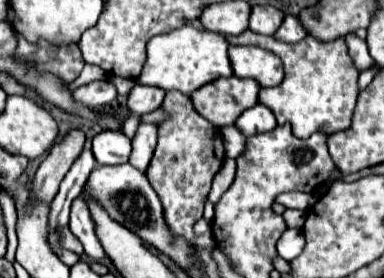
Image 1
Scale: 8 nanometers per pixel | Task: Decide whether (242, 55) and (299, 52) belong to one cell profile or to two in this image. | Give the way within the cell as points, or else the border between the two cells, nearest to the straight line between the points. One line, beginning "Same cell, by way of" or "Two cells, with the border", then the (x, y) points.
Two cells, with the border (230, 45), (258, 46), (273, 52), (273, 54), (276, 54), (281, 59), (284, 70), (284, 78), (281, 84), (277, 87), (260, 87)

